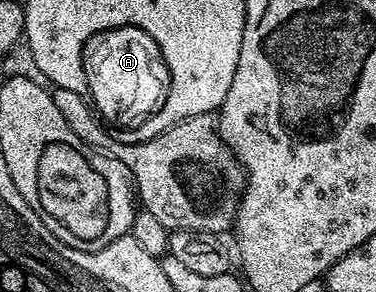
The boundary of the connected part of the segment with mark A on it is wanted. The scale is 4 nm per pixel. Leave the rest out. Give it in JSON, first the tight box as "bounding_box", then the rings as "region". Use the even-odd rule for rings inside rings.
{"bounding_box":[80,20,172,138],"region":[[[124,20],[124,24],[107,24],[107,28],[108,52],[104,52],[104,56],[80,58],[80,76],[84,76],[84,88],[80,88],[80,96],[86,94],[86,103],[90,110],[113,136],[135,138],[141,132],[142,126],[149,124],[150,118],[164,112],[164,103],[168,101],[168,96],[172,96],[172,64],[168,64],[164,57],[164,44],[157,42],[156,36],[151,36],[148,28],[141,24],[128,24],[128,20]]]}

